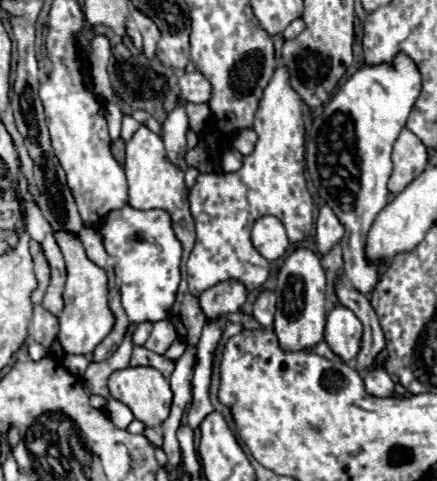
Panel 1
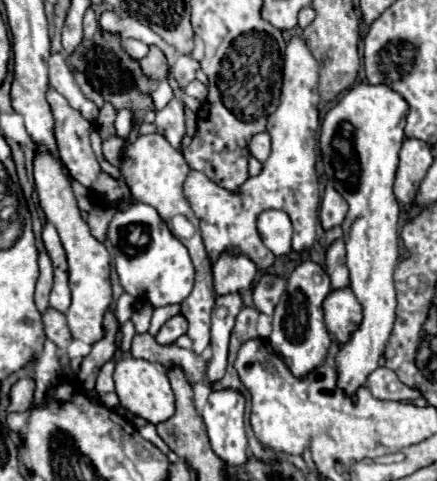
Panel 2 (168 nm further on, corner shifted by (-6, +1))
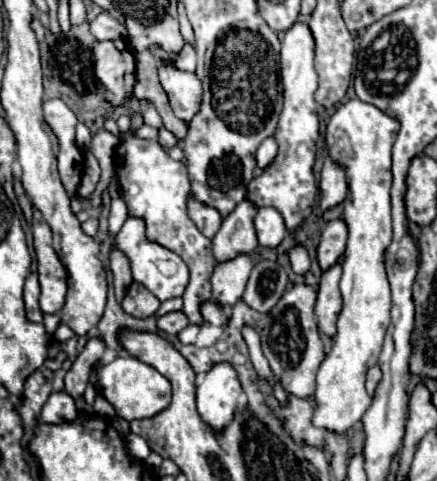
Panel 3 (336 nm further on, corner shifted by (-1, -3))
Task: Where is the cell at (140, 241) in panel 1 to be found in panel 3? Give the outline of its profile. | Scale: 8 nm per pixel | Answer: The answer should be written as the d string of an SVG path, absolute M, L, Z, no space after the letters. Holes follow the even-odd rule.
M127 218L121 232L117 234L117 248L121 248L129 260L131 260L131 270L133 270L133 280L141 282L149 292L153 292L161 302L175 298L175 296L183 296L187 282L189 282L189 270L187 264L171 250L159 246L159 244L151 244L145 238L145 224L141 218Z

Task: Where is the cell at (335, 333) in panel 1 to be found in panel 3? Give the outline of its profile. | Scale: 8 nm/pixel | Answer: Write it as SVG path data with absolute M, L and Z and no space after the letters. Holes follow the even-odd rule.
M335 264L329 270L323 270L321 280L319 280L317 302L315 302L315 318L317 318L319 330L327 336L335 334L337 314L341 312L339 278L341 278L341 264Z

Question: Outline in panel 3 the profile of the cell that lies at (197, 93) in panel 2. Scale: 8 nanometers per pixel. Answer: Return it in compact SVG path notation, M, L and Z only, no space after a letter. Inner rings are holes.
M169 62L159 68L159 82L167 92L173 114L189 124L201 106L201 80Z

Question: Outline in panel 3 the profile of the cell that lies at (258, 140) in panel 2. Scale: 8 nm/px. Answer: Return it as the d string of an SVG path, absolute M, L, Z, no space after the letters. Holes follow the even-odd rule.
M273 138L263 140L263 144L257 150L257 166L259 168L269 166L269 162L273 162L275 156L277 156L277 142Z

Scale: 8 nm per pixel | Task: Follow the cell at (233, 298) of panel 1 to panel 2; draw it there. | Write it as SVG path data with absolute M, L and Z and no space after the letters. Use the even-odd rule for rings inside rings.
M220 256L218 262L212 266L216 296L246 292L252 286L256 272L256 266L246 256Z

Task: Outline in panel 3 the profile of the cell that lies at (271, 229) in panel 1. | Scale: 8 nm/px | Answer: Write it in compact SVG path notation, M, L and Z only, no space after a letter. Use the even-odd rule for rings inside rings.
M259 208L255 216L255 230L261 248L275 248L285 238L287 230L283 224L283 216L275 208Z

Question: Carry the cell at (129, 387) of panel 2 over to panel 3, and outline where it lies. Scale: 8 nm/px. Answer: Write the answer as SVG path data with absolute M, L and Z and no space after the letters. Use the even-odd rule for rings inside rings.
M119 354L109 364L95 364L93 372L97 376L95 378L97 392L117 410L119 418L125 418L129 422L141 420L141 418L151 418L151 416L159 414L161 410L165 410L171 402L169 380L163 374L159 374L153 366L141 362L135 356Z

